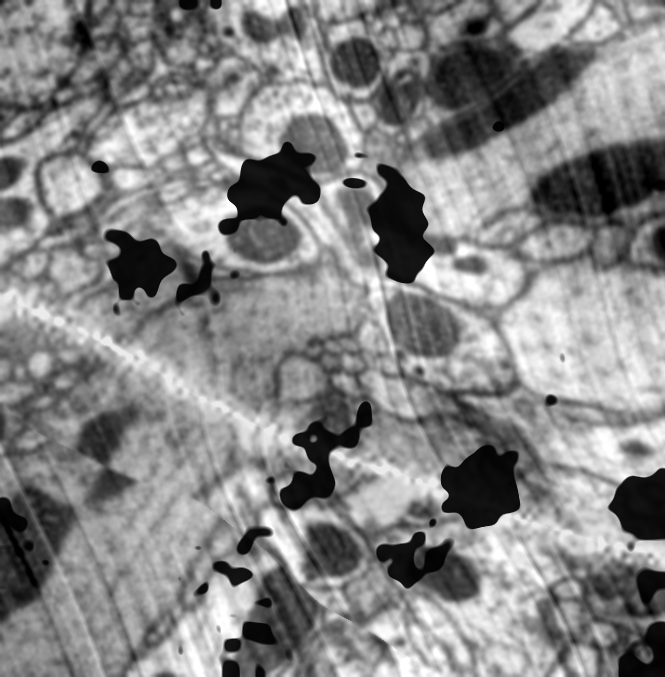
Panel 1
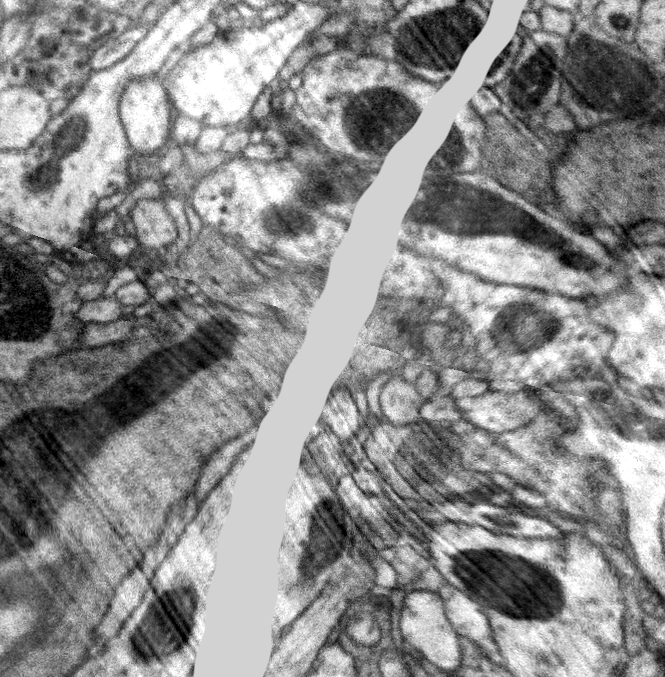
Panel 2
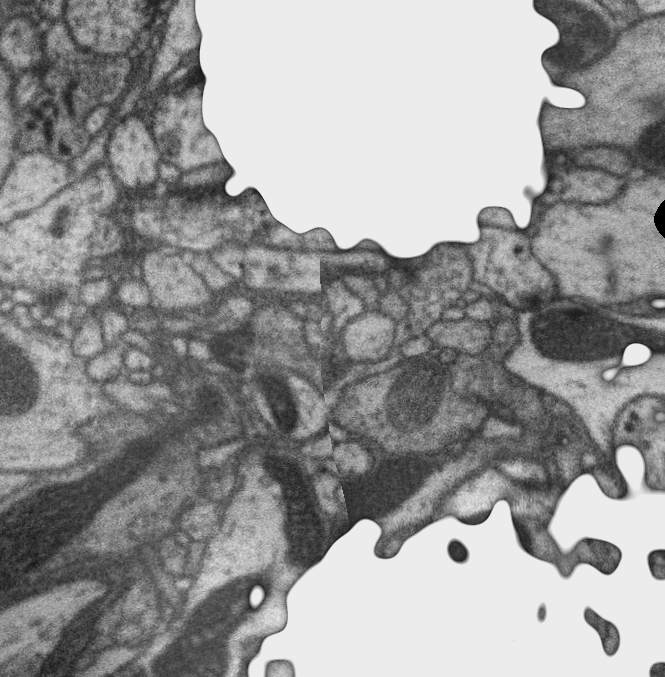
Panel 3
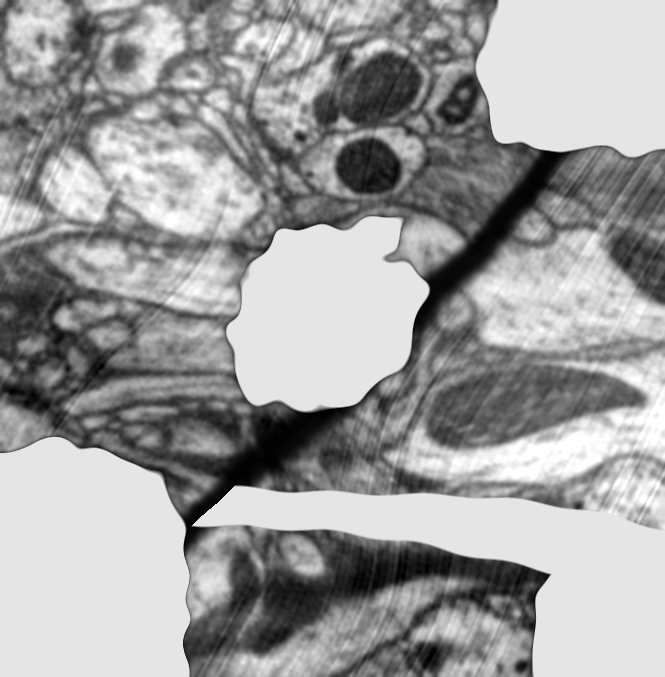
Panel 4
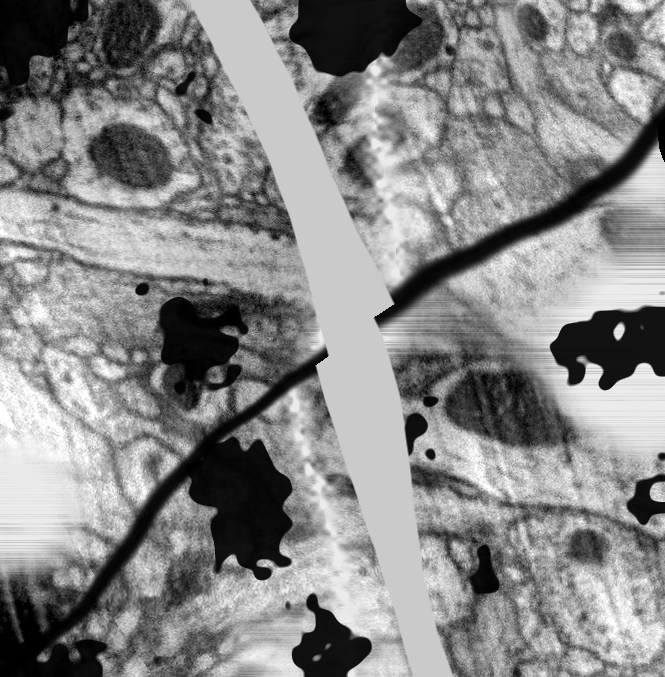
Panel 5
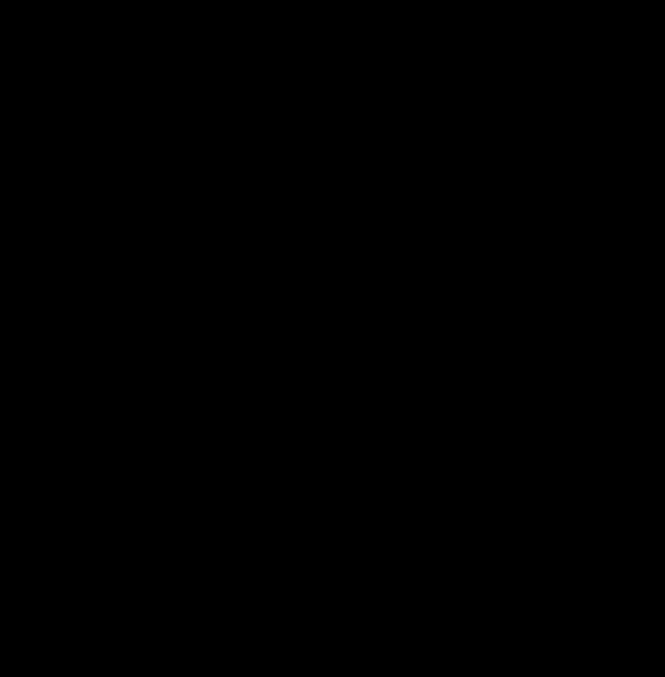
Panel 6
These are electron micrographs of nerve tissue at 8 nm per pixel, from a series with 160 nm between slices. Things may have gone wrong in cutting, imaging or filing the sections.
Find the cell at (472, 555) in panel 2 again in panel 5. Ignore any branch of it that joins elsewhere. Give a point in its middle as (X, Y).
(375, 593)

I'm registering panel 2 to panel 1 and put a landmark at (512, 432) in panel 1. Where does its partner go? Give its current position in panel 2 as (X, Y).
(628, 432)

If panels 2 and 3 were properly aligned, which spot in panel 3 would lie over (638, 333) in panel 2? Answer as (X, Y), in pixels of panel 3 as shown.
(593, 267)

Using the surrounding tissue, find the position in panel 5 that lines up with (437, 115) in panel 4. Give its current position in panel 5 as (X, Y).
(451, 81)

